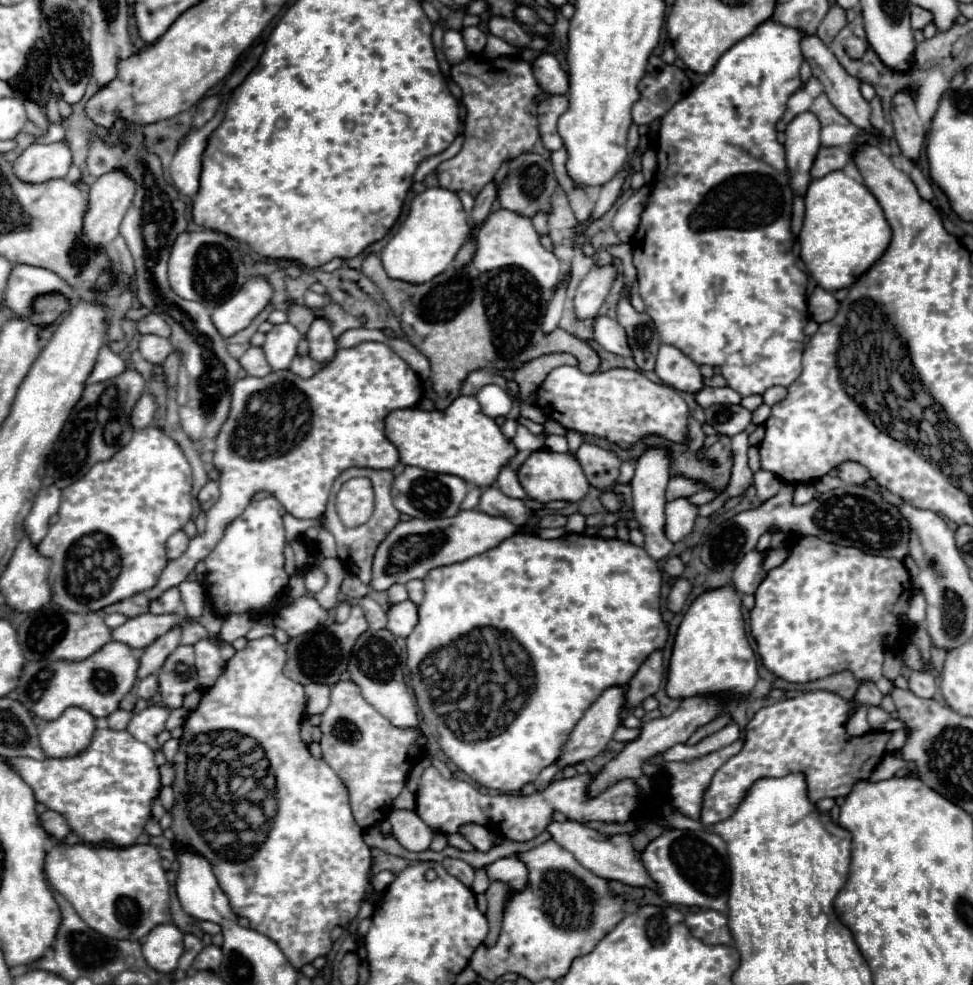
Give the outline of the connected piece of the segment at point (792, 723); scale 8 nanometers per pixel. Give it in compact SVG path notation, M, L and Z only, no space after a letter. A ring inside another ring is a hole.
M805 695L783 699L775 705L763 707L755 713L745 727L745 747L731 757L713 777L711 787L705 793L701 823L713 825L733 815L735 807L743 801L749 787L761 777L785 777L793 771L807 775L809 797L817 803L823 797L845 797L851 793L859 779L867 779L885 753L889 733L875 731L863 737L849 737L845 733L845 719L851 703L839 695L813 695L805 701Z

